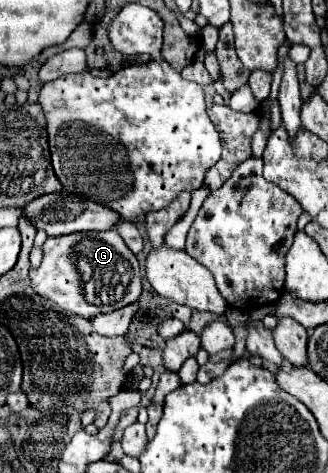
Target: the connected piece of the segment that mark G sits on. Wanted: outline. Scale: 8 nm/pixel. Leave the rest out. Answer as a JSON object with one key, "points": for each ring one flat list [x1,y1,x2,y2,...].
{"points":[[115,230,51,236,45,240,43,250,45,250,45,256,41,266,29,272,31,286,39,296,53,300,65,312,73,312,83,318,95,318,101,312,113,312,127,304,133,304,141,296,141,268,139,268,137,256,125,246,123,238]]}

